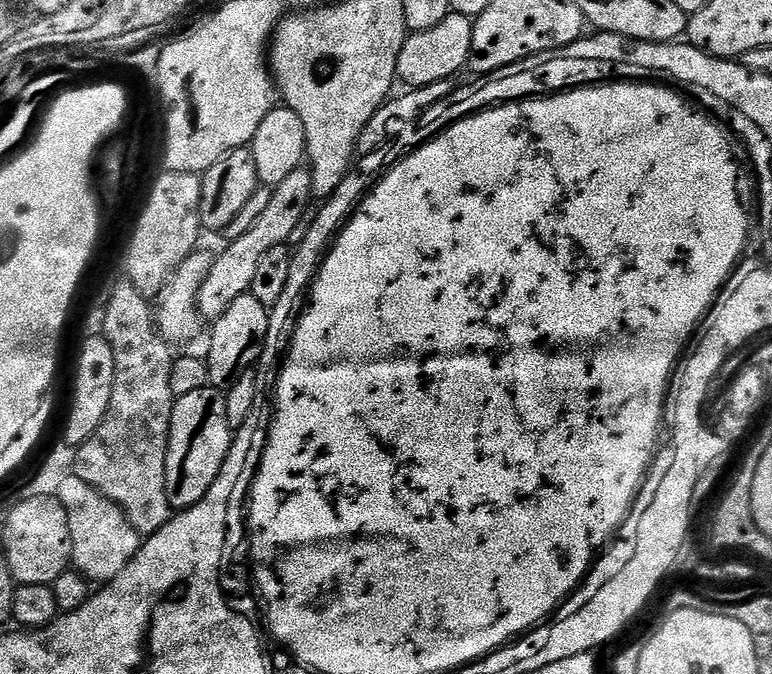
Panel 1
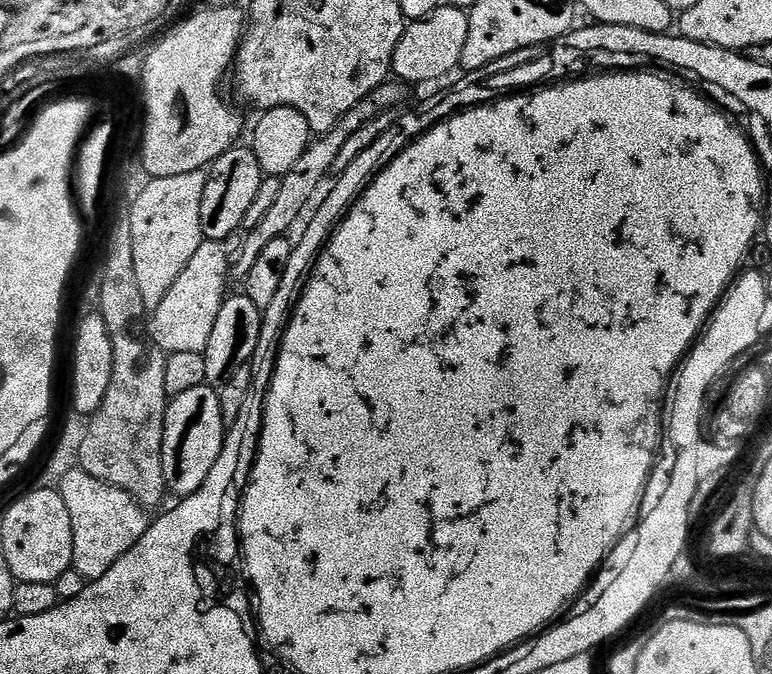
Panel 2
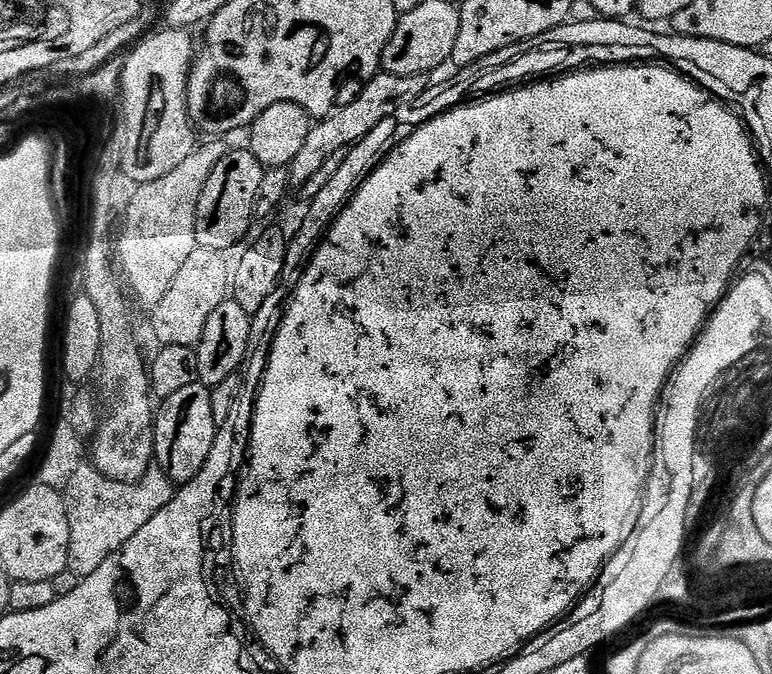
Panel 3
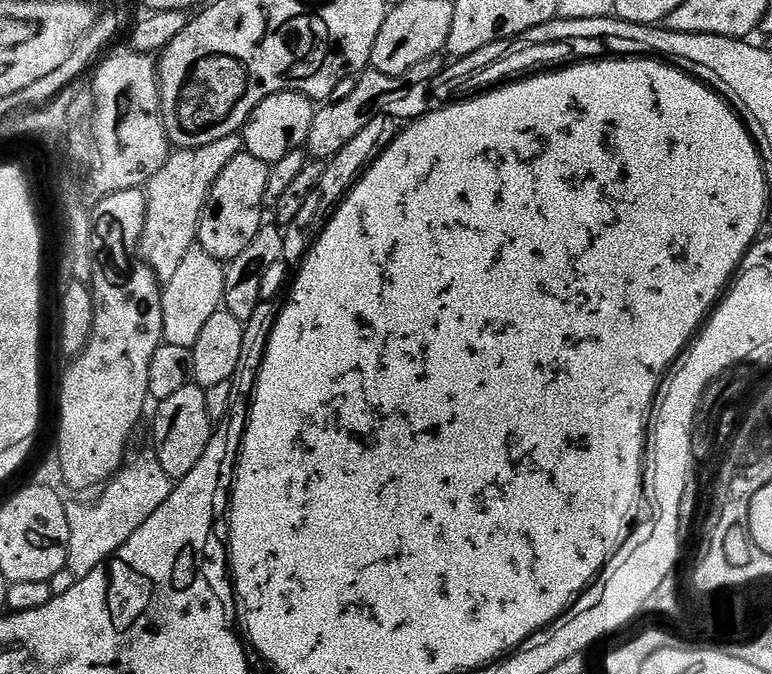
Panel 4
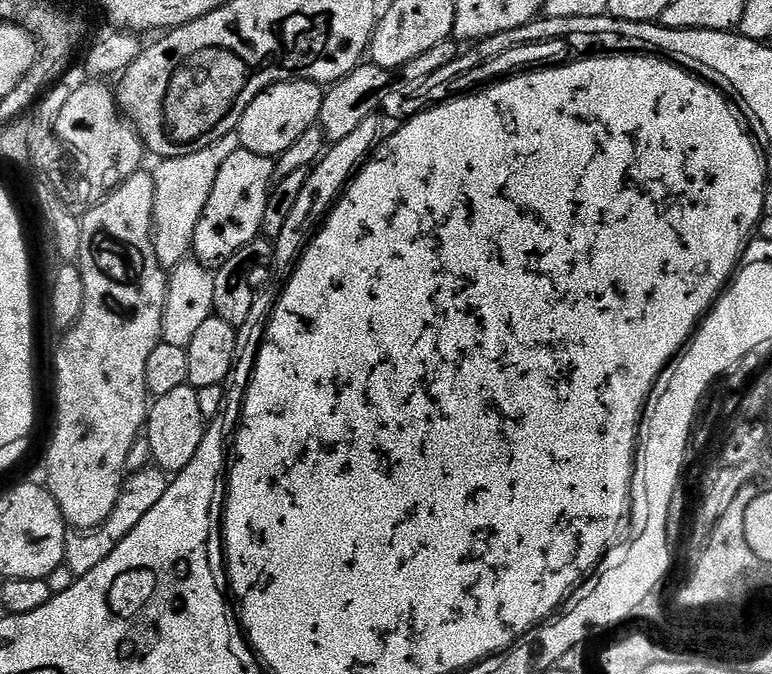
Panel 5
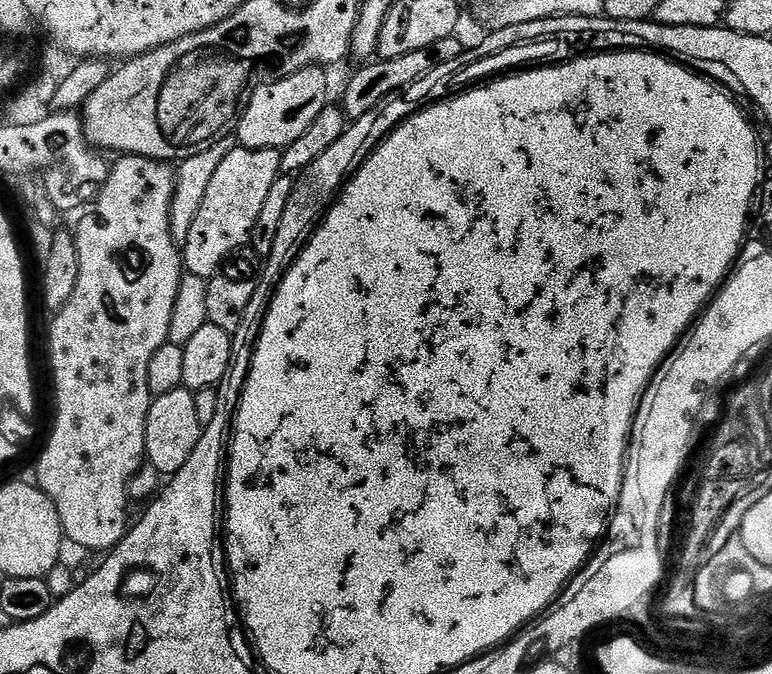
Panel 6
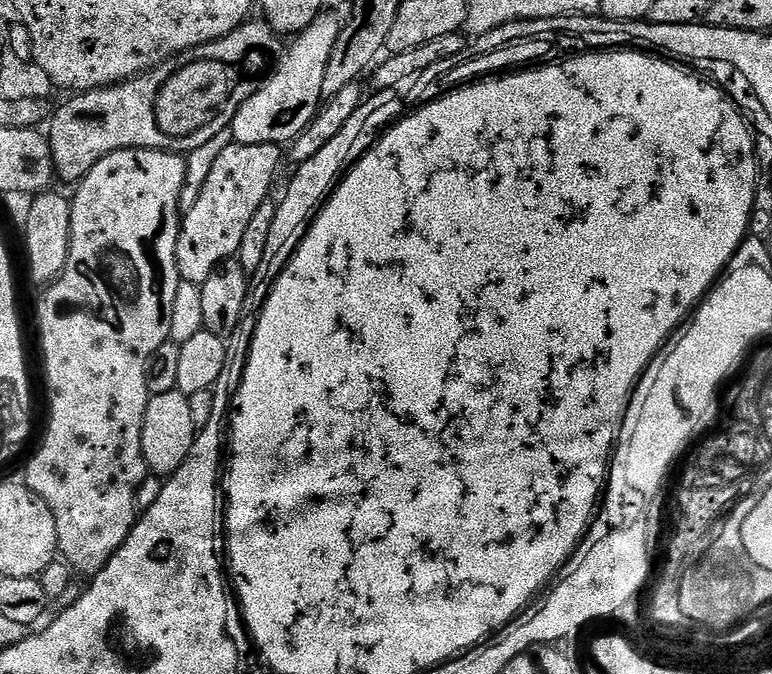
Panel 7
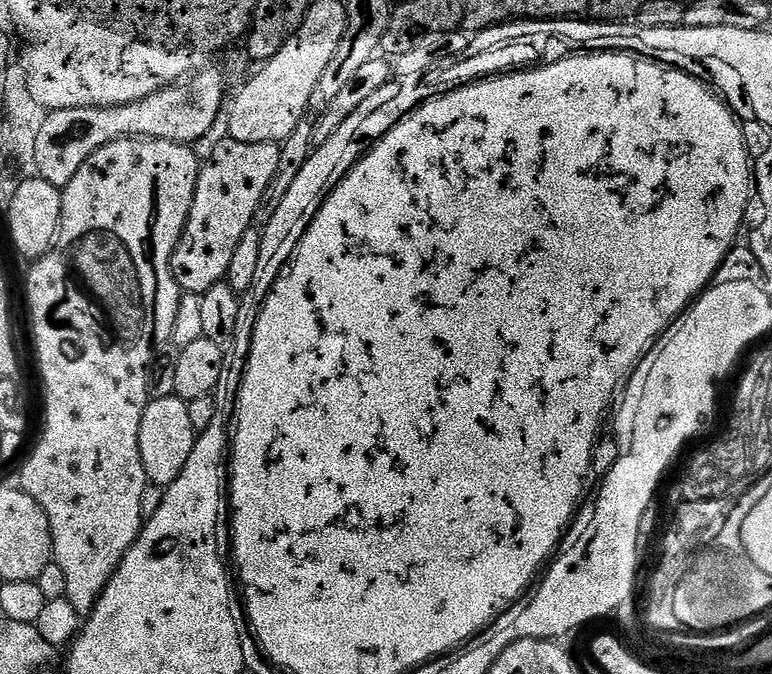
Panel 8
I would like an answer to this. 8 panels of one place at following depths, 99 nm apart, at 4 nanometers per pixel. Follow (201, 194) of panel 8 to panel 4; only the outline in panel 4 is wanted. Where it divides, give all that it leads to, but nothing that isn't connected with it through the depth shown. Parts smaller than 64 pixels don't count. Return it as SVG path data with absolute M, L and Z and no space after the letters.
M245 150L230 158L226 170L218 174L218 182L214 182L210 190L200 219L198 246L206 250L206 254L218 261L230 262L254 242L266 220L264 195L269 167L269 164L262 162L262 158L254 158Z

